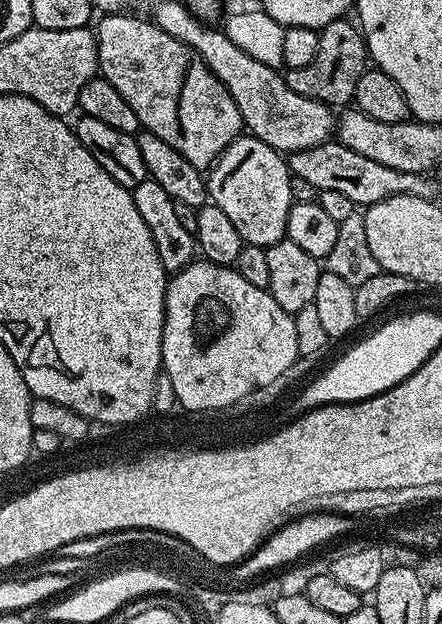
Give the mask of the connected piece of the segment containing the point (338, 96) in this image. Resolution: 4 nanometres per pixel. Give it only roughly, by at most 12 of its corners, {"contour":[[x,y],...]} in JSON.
{"contour":[[340,18],[313,62],[286,69],[289,90],[332,106],[354,101],[369,57]]}

